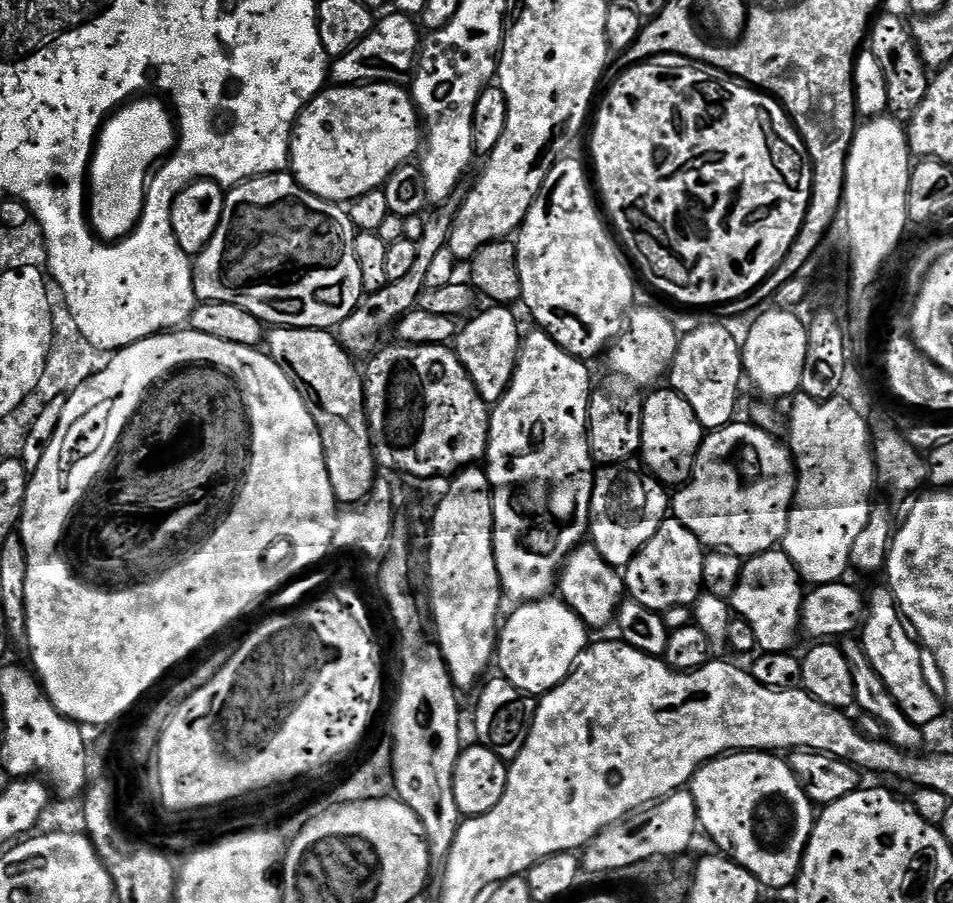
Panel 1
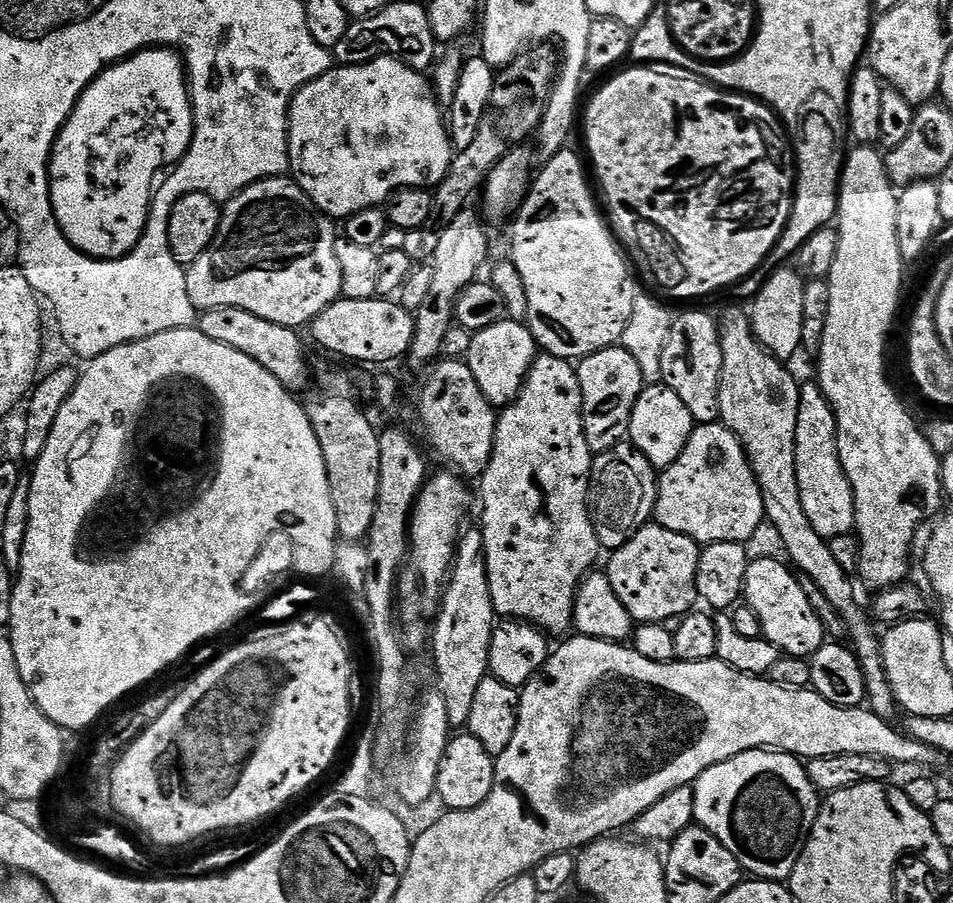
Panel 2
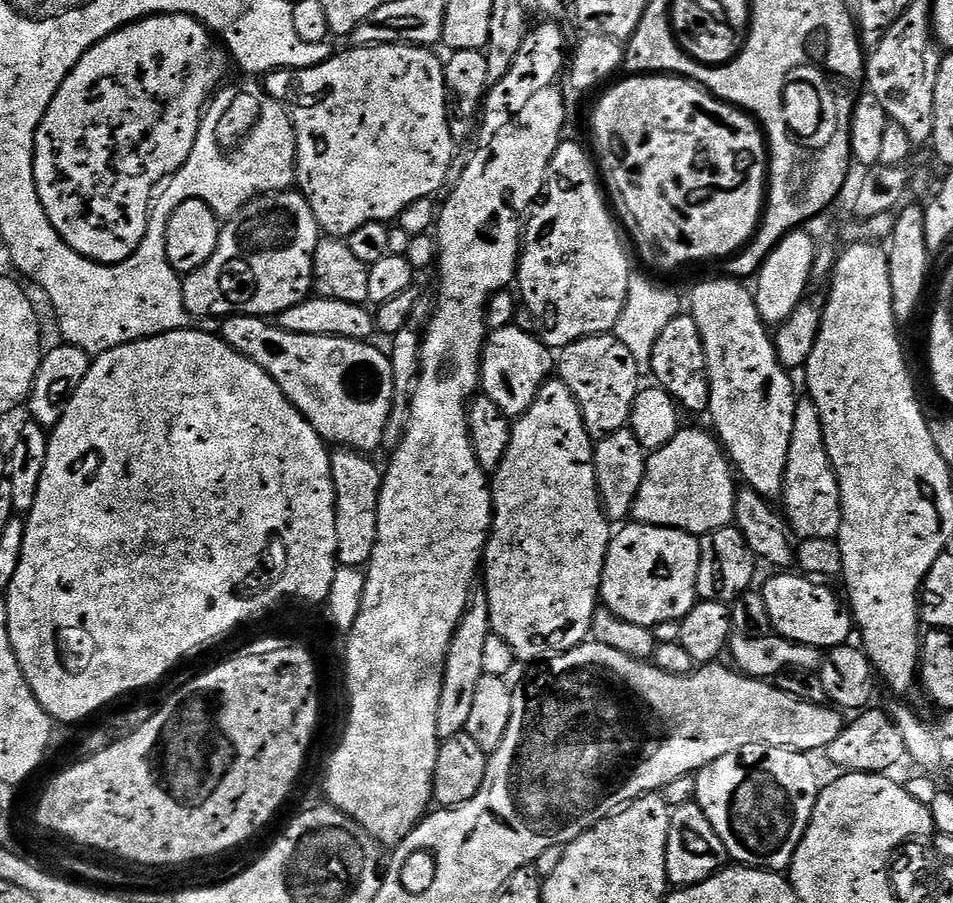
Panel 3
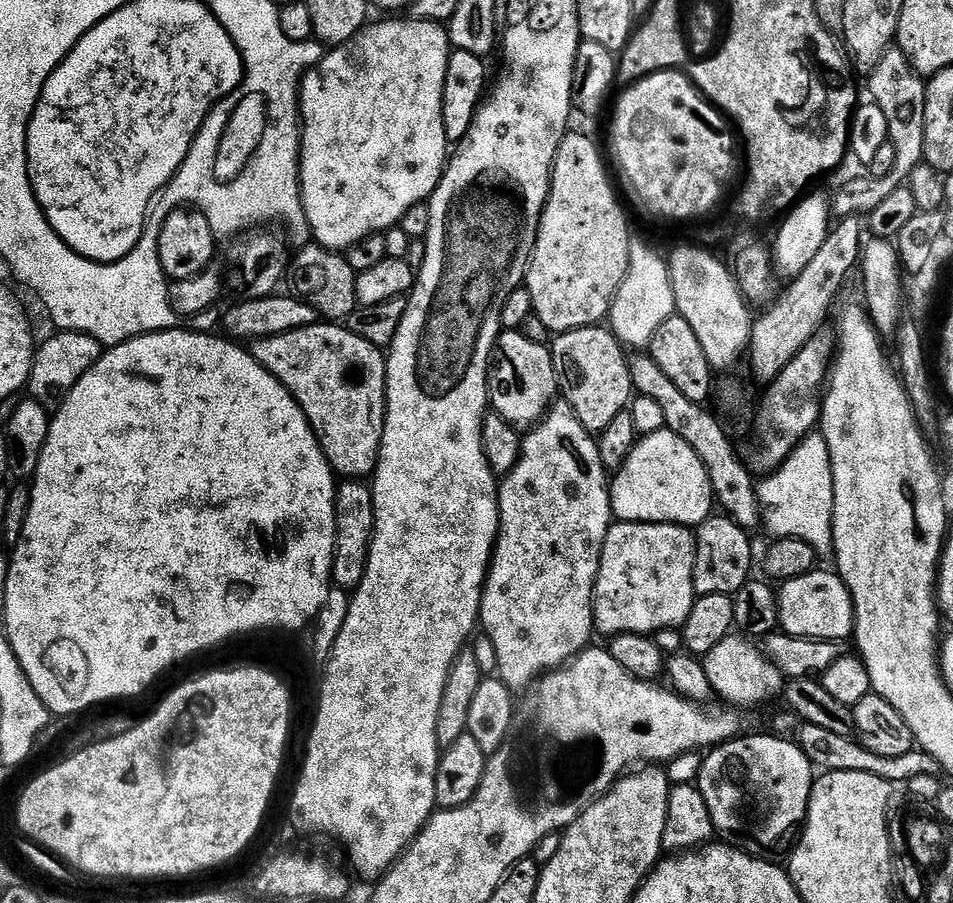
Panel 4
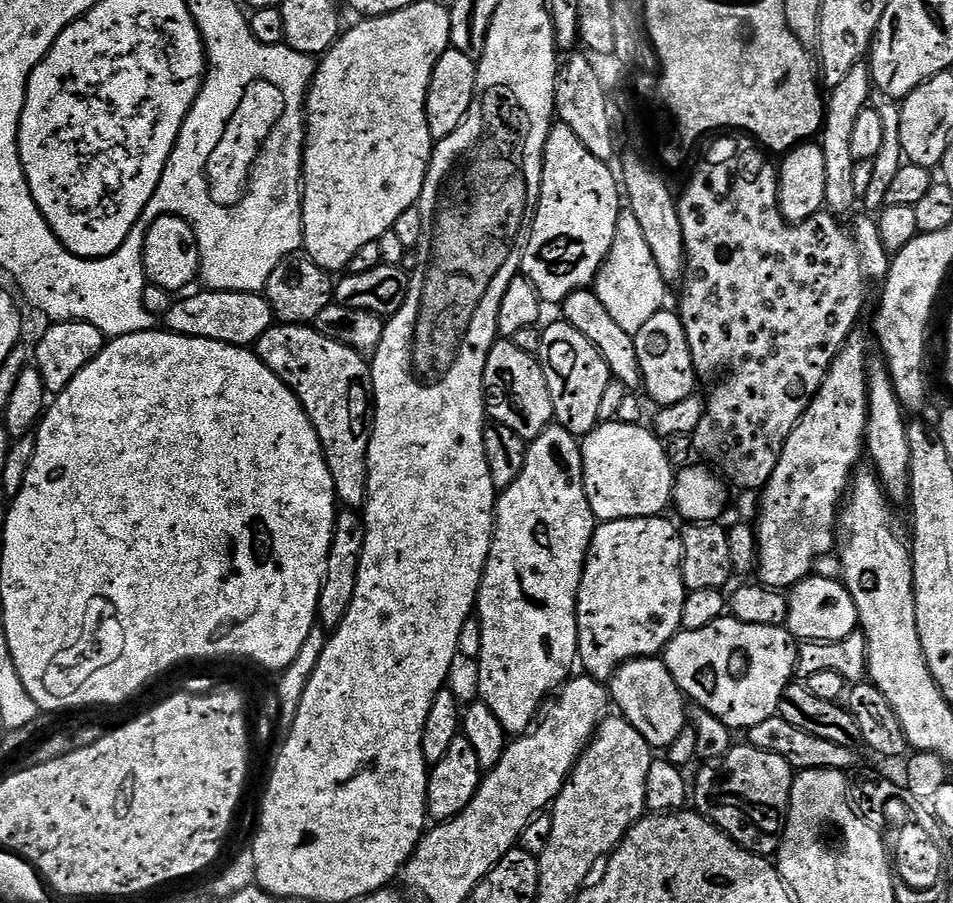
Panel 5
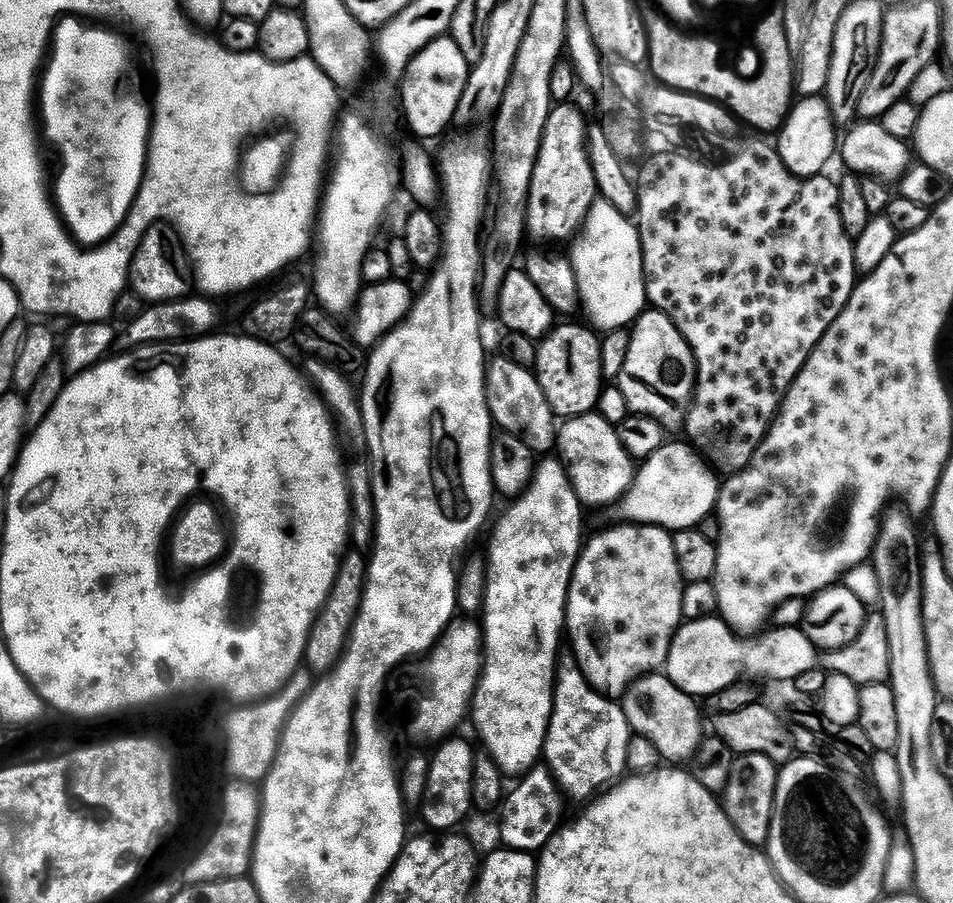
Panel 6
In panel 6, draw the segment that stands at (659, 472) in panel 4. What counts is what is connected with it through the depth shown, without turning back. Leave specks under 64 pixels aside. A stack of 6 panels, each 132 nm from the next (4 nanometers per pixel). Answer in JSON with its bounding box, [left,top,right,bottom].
[554,414,638,509]

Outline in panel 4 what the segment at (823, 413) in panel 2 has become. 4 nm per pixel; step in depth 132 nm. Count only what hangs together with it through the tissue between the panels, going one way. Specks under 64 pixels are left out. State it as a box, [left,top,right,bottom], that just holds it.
[755,430,836,561]

